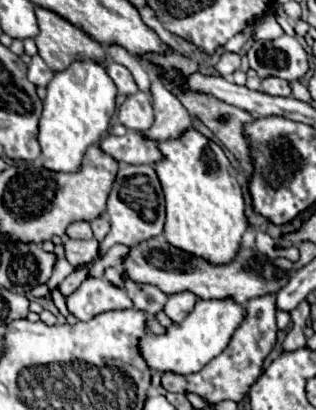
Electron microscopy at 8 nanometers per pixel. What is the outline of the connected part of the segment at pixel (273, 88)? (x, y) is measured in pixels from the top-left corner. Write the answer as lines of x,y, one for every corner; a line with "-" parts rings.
274,76
262,80
262,92
272,94
272,96
290,96
290,94
292,94
290,84
288,84
286,80
282,80
282,78
274,78

